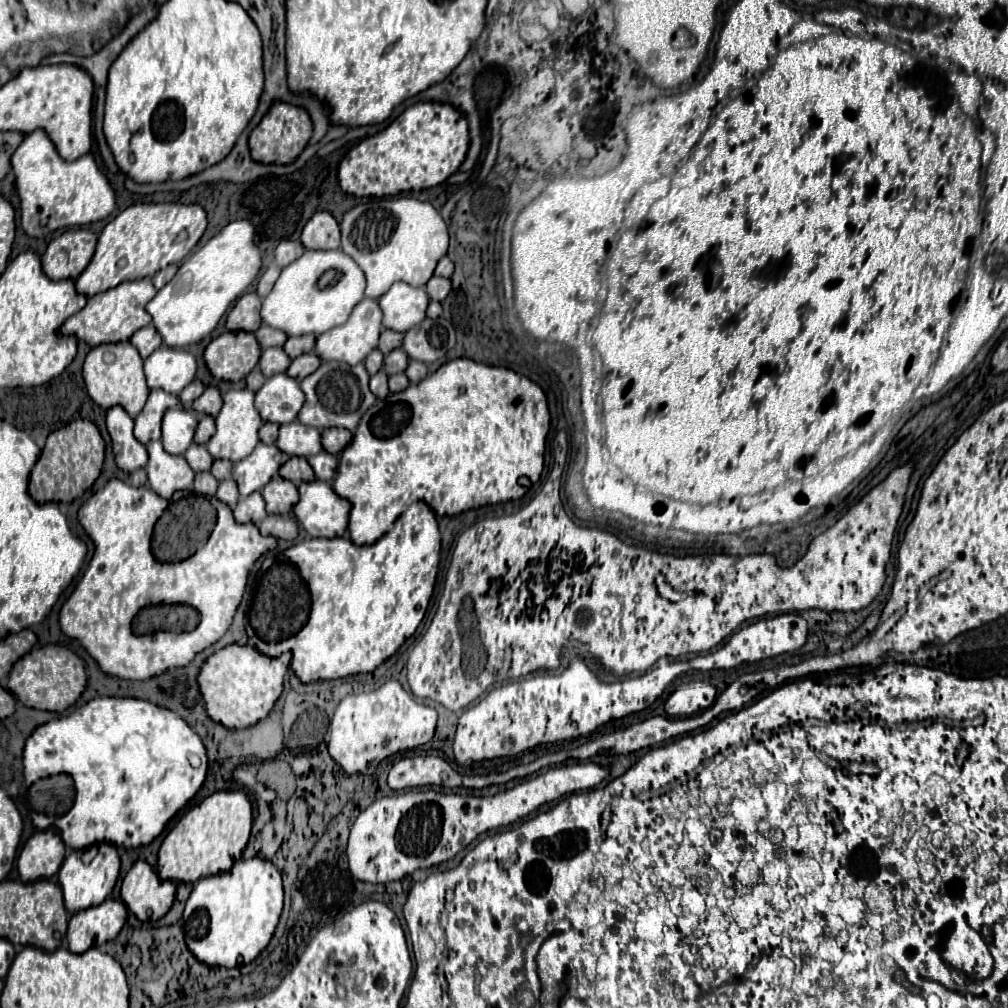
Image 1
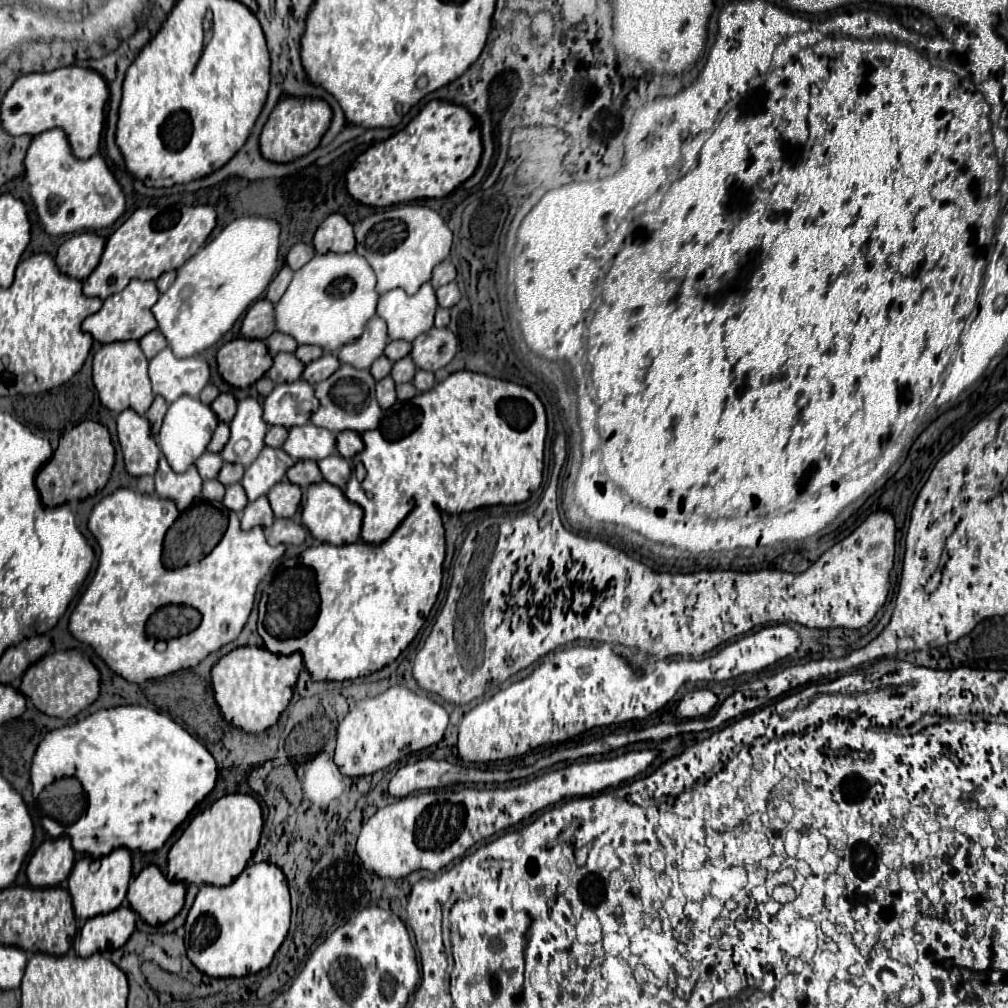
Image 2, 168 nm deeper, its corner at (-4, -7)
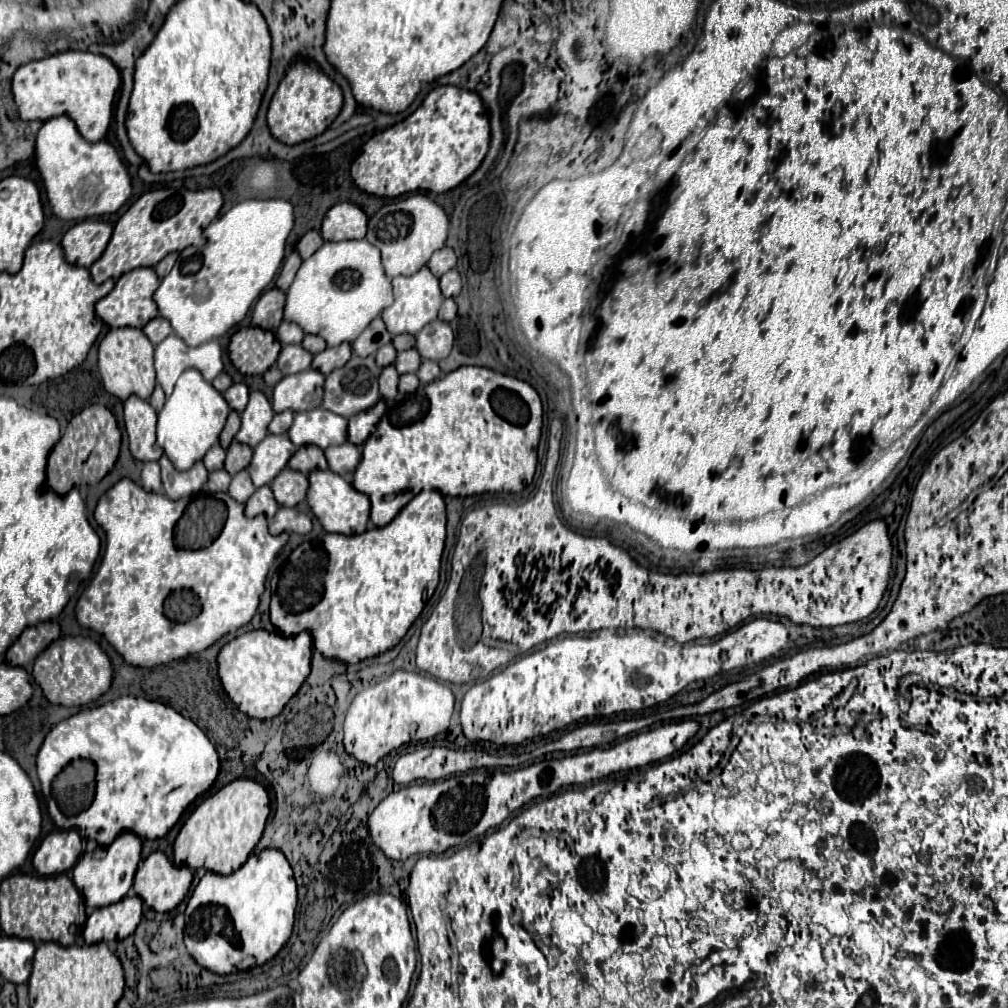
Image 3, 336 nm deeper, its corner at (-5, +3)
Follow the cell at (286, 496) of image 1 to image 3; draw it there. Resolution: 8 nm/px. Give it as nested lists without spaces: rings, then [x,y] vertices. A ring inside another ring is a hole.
[[[285,467],[271,483],[273,495],[277,503],[283,507],[295,507],[297,503],[301,503],[307,495],[307,487],[309,487],[307,477],[289,467]]]

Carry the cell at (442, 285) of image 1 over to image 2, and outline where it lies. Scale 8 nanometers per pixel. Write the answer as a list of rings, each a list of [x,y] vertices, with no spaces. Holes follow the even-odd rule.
[[[452,281],[448,285],[442,285],[436,289],[436,299],[438,299],[438,305],[440,307],[452,307],[460,301],[460,291],[458,291],[458,285]]]

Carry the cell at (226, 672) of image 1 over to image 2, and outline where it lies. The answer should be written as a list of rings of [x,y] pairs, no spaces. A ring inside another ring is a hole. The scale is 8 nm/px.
[[[238,647],[224,655],[212,667],[212,689],[214,699],[220,707],[224,719],[236,729],[248,733],[262,733],[272,727],[280,713],[292,699],[292,689],[296,685],[298,673],[302,669],[302,655],[272,655],[260,647]]]

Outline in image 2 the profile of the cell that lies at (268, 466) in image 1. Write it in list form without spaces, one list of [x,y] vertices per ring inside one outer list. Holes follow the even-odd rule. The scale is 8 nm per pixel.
[[[264,447],[256,461],[250,467],[246,467],[244,477],[240,481],[248,495],[248,501],[256,501],[258,497],[266,495],[272,489],[272,485],[282,481],[282,477],[292,465],[294,461],[282,449]]]

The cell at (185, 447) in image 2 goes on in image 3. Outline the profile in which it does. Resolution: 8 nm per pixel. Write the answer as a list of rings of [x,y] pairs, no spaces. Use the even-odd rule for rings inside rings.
[[[185,369],[177,379],[171,397],[167,397],[163,409],[159,411],[157,445],[165,451],[177,471],[187,471],[219,441],[219,433],[223,431],[229,411],[231,409],[223,395],[207,383],[197,369]]]

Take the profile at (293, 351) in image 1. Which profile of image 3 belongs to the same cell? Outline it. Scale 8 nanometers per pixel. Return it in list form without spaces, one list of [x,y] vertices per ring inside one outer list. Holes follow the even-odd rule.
[[[307,335],[305,339],[303,339],[303,343],[301,343],[309,353],[321,353],[325,347],[327,347],[327,343],[325,343],[325,339],[321,339],[319,335]]]

